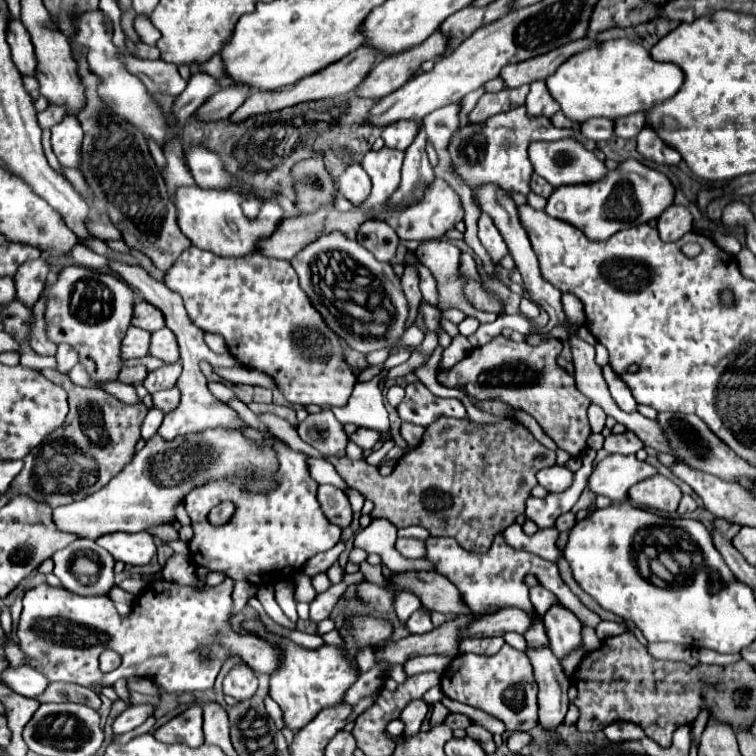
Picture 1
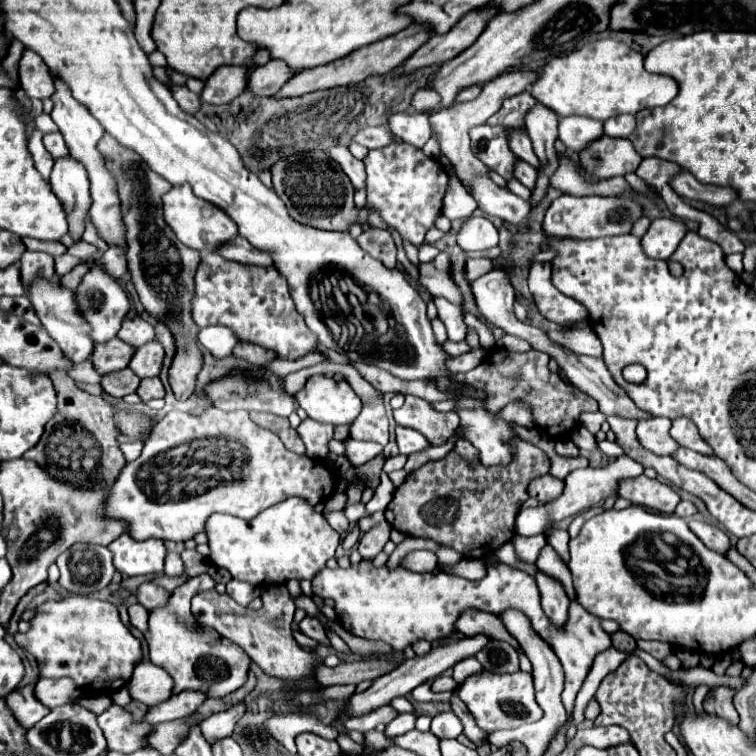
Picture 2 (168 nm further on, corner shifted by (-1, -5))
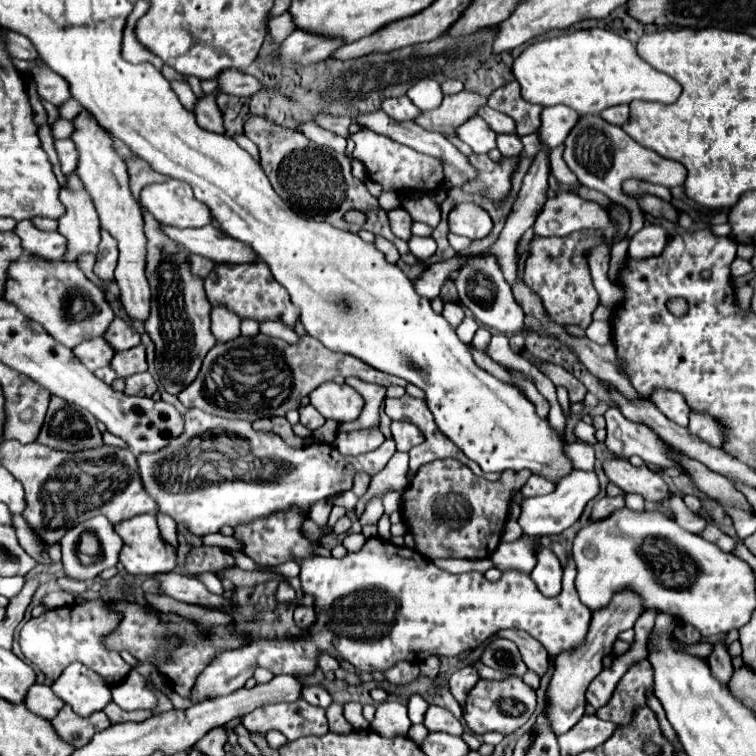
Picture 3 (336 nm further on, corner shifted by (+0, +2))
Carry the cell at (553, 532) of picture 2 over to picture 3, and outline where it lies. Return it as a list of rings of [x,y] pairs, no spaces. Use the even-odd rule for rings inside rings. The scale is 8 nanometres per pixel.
[[[371,538],[359,552],[351,552],[345,558],[305,558],[297,560],[301,572],[301,588],[303,594],[313,596],[313,606],[317,612],[315,624],[301,636],[295,638],[275,638],[275,640],[255,640],[241,650],[225,652],[211,664],[203,676],[199,676],[195,684],[195,692],[191,692],[193,702],[201,702],[205,698],[227,696],[245,686],[249,678],[253,678],[255,668],[267,668],[273,676],[289,674],[293,678],[313,676],[317,670],[317,656],[329,654],[333,658],[343,658],[355,666],[359,674],[367,672],[385,672],[393,668],[399,660],[407,662],[423,662],[427,656],[459,656],[467,650],[479,648],[485,640],[493,638],[499,630],[519,628],[529,632],[535,640],[539,640],[551,656],[573,648],[587,634],[587,624],[591,622],[591,610],[581,604],[575,590],[575,562],[571,560],[565,566],[563,574],[563,590],[555,598],[543,596],[531,576],[523,572],[503,572],[499,582],[489,582],[481,572],[465,572],[465,574],[449,574],[439,570],[431,560],[421,556],[417,550],[407,546],[395,546],[383,538]]]

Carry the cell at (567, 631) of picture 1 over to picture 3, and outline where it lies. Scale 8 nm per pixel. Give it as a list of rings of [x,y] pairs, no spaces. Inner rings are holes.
[[[535,542],[535,558],[537,564],[531,572],[533,582],[537,584],[543,596],[557,596],[561,592],[561,576],[563,576],[559,558],[553,554],[553,550],[541,546],[539,542]]]

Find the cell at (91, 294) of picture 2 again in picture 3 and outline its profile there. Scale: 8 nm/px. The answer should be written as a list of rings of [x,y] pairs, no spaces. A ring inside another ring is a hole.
[[[101,228],[101,244],[99,244],[99,254],[97,254],[97,264],[95,264],[95,274],[111,280],[113,272],[117,266],[117,244],[115,240]]]

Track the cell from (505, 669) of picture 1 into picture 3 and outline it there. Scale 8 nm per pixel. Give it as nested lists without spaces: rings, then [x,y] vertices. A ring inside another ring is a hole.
[[[507,678],[503,682],[495,680],[479,680],[477,686],[467,694],[467,702],[463,708],[463,720],[473,734],[499,732],[503,736],[521,728],[531,714],[535,712],[537,696],[521,678]]]

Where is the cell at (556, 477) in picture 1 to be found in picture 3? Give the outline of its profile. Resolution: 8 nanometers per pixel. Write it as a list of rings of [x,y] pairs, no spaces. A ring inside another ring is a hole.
[[[531,476],[527,480],[527,484],[521,488],[521,494],[525,498],[529,498],[529,496],[543,496],[543,494],[551,494],[553,488],[555,488],[555,484],[551,484],[549,480],[543,480],[541,476]]]

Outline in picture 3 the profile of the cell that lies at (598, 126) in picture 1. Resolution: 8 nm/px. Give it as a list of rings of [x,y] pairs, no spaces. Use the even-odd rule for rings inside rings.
[[[549,106],[541,112],[541,128],[539,128],[539,142],[547,150],[555,150],[567,138],[571,124],[579,120],[579,114],[567,106]]]

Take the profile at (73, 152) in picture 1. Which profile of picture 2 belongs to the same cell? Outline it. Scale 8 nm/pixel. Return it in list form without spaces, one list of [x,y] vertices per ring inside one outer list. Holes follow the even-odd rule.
[[[72,155],[58,157],[50,175],[50,185],[68,213],[68,234],[74,241],[80,241],[84,233],[84,217],[92,203],[86,167]]]

